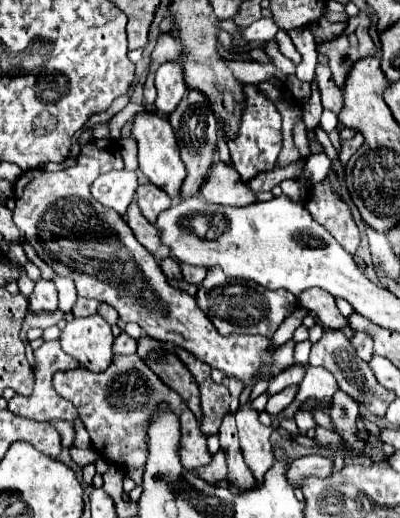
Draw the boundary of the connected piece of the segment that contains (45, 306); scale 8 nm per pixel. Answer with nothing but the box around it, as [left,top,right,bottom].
[29,279,57,313]

